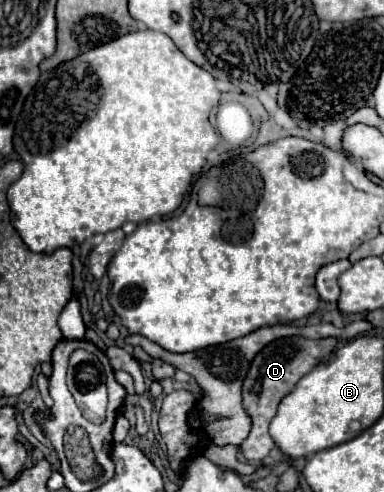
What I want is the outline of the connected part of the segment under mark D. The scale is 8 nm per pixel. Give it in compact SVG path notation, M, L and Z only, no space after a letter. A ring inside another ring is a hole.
M293 335L293 337L283 337L283 339L277 339L273 343L269 343L267 347L263 347L249 371L247 371L247 377L243 381L243 409L247 411L247 415L253 419L253 429L249 433L249 437L241 443L241 449L243 449L243 455L249 463L257 465L261 463L269 451L275 447L271 435L267 433L269 429L269 423L277 411L277 405L279 401L293 391L293 387L297 385L297 381L307 375L317 363L321 363L321 359L325 359L327 355L331 355L331 351L335 349L337 341L333 337L327 337L327 339L307 339L307 337L301 337L301 335Z

